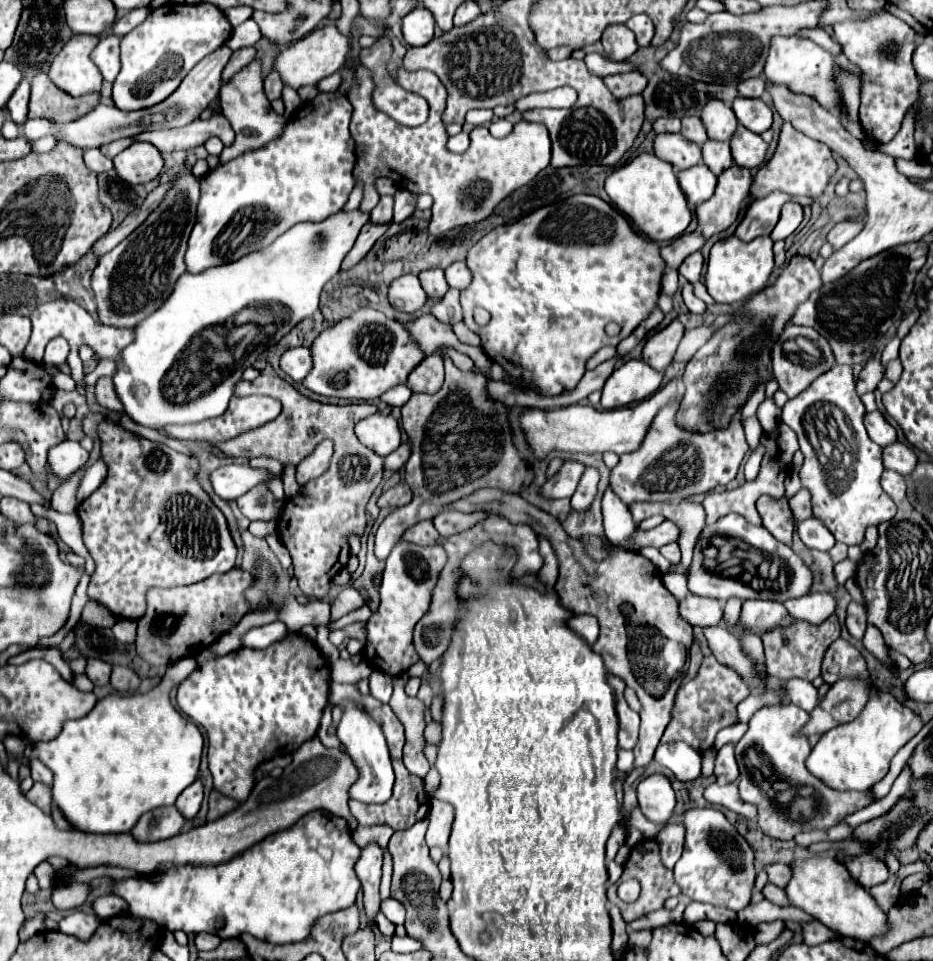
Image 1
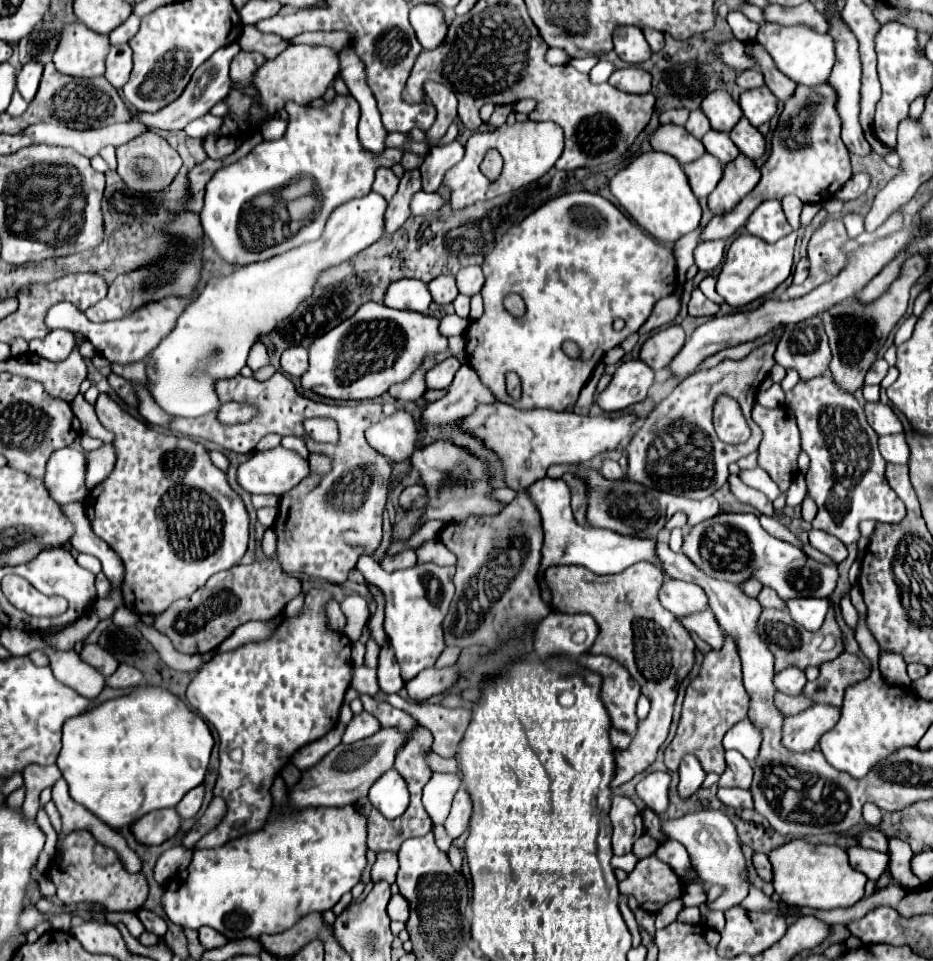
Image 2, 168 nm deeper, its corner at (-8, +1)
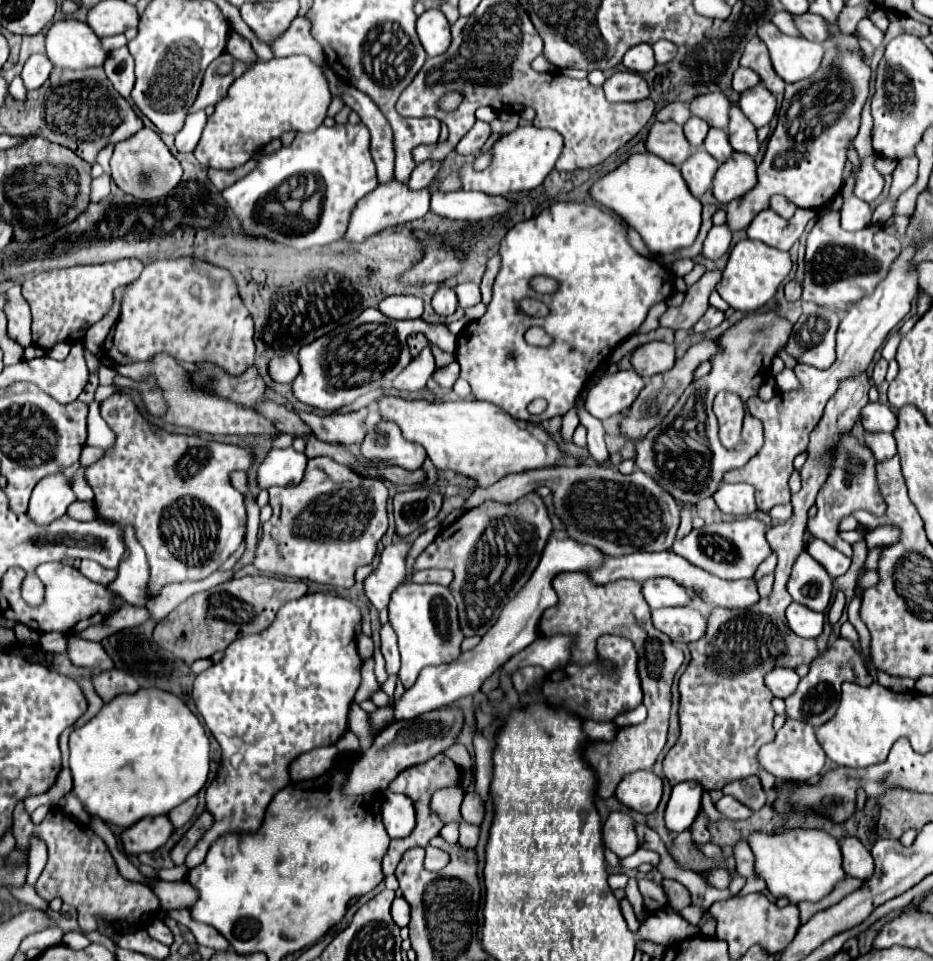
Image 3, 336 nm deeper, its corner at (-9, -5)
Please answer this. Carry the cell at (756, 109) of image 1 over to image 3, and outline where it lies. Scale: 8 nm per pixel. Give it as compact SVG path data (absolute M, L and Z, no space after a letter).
M757 83L749 91L741 93L739 107L755 127L763 127L773 119L777 103L775 97L769 93L769 89L763 83Z

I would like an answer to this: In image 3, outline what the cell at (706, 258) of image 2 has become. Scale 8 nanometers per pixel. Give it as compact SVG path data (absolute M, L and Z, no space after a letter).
M713 225L705 243L703 243L703 253L707 259L715 261L721 257L731 245L731 231L727 225Z

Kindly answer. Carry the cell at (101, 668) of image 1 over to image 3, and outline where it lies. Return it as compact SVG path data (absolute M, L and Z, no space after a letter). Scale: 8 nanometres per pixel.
M67 635L67 655L77 667L93 667L97 673L113 669L113 661L101 643L87 641L77 635Z

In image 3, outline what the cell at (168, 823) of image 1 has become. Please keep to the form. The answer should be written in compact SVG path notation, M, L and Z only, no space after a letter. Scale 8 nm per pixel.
M167 815L145 817L121 831L121 843L123 849L131 855L139 855L145 851L151 853L169 839L171 831L173 825L169 823Z

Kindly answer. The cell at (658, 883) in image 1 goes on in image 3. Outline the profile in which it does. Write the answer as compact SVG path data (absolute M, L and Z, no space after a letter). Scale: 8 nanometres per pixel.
M641 879L641 881L639 881L639 891L641 891L641 895L643 895L645 911L647 911L647 913L655 913L655 911L659 911L659 909L663 909L663 907L667 905L665 891L661 889L659 883Z

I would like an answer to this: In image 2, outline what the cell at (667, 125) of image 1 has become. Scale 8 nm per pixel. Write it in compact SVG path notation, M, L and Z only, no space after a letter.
M672 109L664 111L660 115L660 123L674 123L674 125L684 125L688 121L688 111L686 109Z

